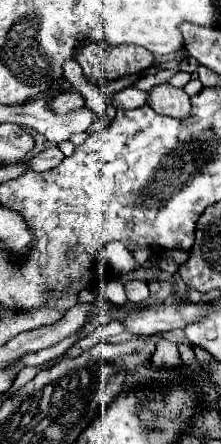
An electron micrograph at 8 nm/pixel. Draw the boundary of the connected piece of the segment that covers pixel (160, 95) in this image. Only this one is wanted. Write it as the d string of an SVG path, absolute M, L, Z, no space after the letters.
M160 84L150 90L148 106L158 114L168 114L172 118L188 118L192 110L192 102L184 90L172 88L170 84Z

